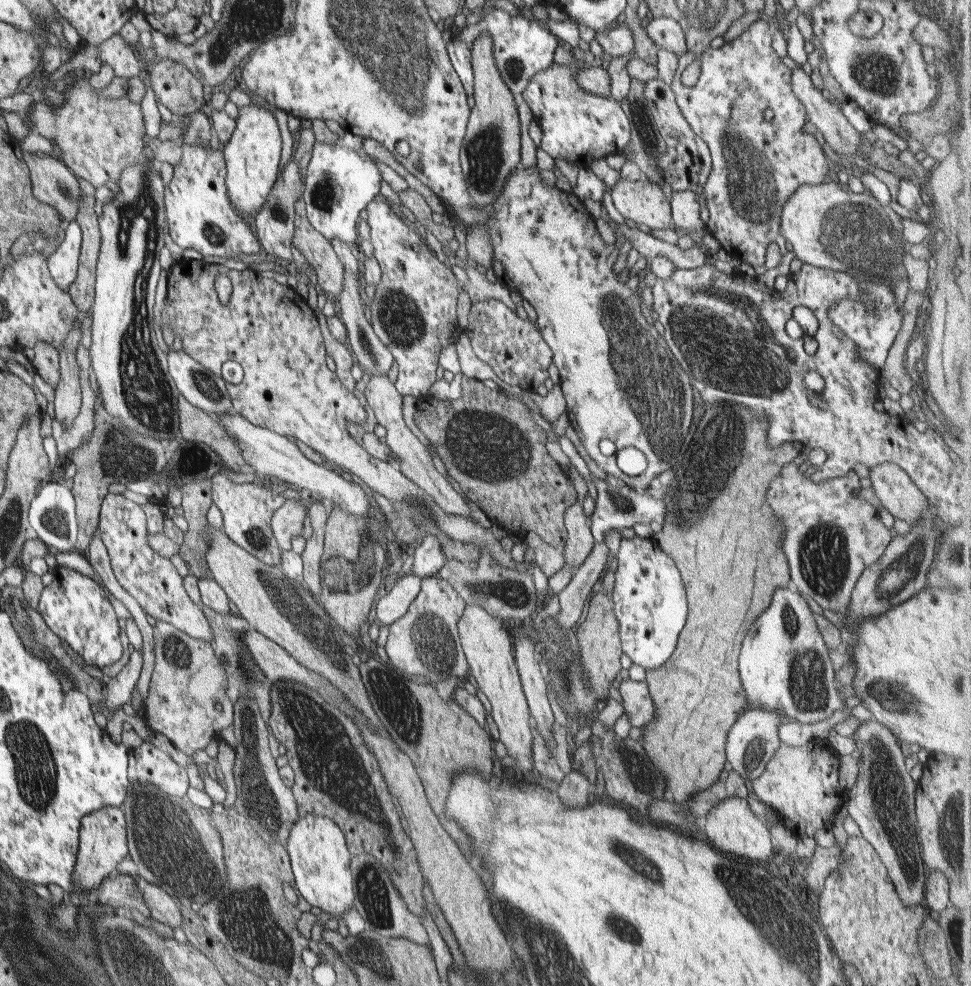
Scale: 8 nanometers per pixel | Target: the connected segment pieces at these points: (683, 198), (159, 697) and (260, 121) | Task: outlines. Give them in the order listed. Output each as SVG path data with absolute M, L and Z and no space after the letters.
M694 191L676 192L670 198L671 224L679 233L700 236L707 231L706 224L700 219L700 204Z
M156 622L153 627L155 639L155 667L149 684L148 698L145 703L144 720L151 730L163 734L178 749L188 757L205 750L206 746L214 740L220 738L222 730L229 728L232 724L232 704L228 700L228 714L221 714L215 710L215 706L221 704L226 697L229 687L228 677L225 668L220 664L213 645L202 639L191 638L178 628L168 624L168 622Z
M258 100L249 106L242 106L236 120L236 130L222 150L227 167L225 185L228 196L238 216L245 220L260 212L279 175L282 136L273 109Z

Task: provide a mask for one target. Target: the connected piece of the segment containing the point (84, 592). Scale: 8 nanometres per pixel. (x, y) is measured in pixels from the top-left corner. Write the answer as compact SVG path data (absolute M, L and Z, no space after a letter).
M58 566L54 574L54 582L44 588L36 610L51 632L67 642L74 652L94 667L107 668L122 660L124 647L118 636L118 618L104 590L94 580L80 576L70 568Z

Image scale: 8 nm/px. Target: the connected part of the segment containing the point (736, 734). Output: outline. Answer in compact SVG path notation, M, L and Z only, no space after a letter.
M750 708L745 711L734 723L728 732L726 743L726 756L728 762L741 776L741 783L748 778L751 782L757 779L766 768L767 762L780 748L781 738L776 736L776 730L772 732L772 714L768 709Z

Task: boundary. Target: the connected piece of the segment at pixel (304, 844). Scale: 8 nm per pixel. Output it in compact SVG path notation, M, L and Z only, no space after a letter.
M314 814L299 816L291 828L290 840L286 846L288 846L298 893L312 906L316 906L336 918L338 921L337 931L343 937L347 937L349 930L341 914L345 914L351 906L355 906L355 888L349 869L352 854L342 829L338 828L330 818L322 818L322 816L314 816Z

